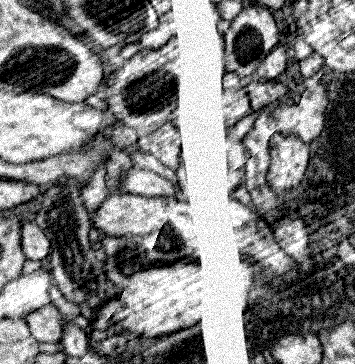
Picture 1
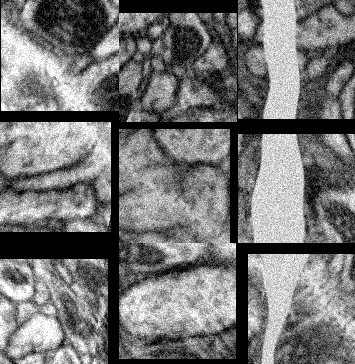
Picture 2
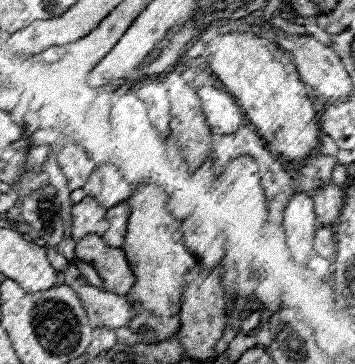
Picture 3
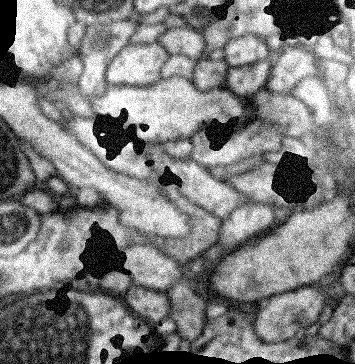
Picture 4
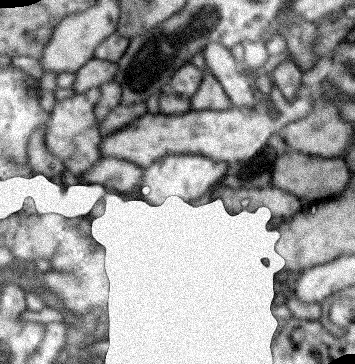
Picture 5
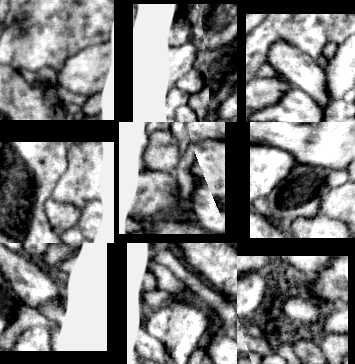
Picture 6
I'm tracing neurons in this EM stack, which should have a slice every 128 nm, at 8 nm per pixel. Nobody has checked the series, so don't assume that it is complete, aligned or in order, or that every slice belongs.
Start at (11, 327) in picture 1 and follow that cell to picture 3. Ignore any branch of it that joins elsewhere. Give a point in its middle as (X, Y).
(325, 244)

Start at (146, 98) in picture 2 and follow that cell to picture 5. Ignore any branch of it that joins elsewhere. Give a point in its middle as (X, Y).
(96, 72)

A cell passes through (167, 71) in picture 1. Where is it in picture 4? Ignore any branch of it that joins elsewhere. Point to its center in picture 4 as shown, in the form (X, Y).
(138, 64)

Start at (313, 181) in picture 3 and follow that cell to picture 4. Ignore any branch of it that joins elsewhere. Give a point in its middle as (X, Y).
(187, 309)

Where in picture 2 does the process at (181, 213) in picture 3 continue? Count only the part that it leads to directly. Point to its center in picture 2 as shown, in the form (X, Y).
(140, 149)

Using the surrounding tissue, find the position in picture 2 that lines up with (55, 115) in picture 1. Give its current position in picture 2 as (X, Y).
(44, 129)

